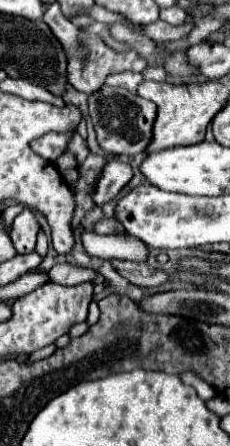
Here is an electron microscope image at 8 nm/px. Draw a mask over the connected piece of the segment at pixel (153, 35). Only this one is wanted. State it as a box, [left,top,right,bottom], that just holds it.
[143,20,193,41]

